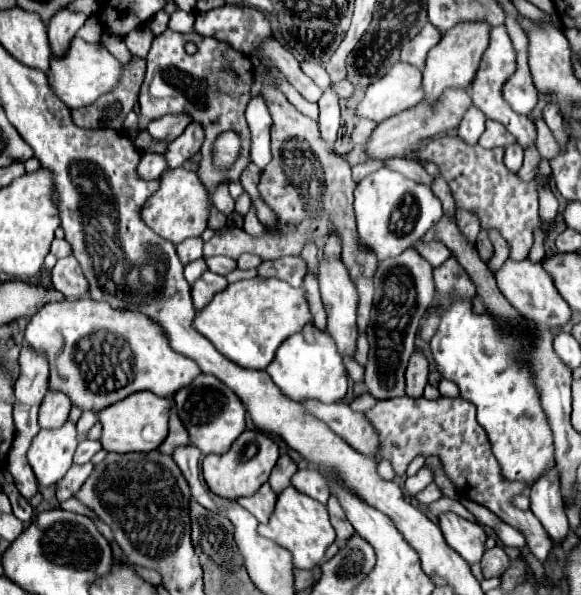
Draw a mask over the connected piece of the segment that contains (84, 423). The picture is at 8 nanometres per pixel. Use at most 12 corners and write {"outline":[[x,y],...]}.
{"outline":[[84,411],[78,419],[78,441],[98,421],[94,411]]}

